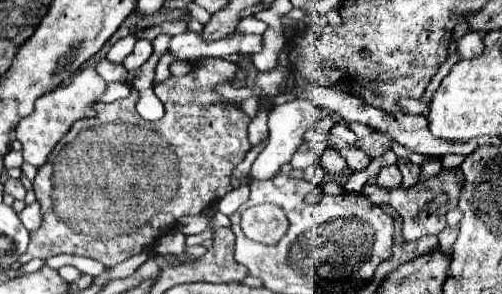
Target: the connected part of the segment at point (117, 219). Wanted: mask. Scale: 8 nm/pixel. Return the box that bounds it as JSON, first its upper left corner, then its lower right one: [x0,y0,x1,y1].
[21,59,251,267]

